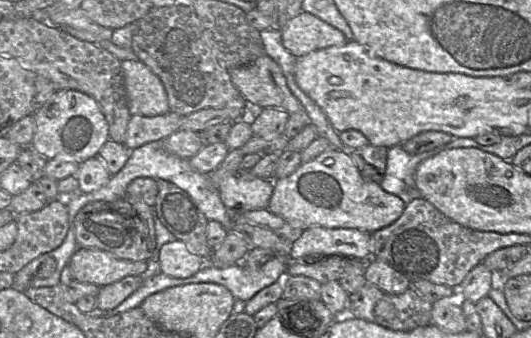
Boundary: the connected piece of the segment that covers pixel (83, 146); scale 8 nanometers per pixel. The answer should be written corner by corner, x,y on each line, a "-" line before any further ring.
57,90
32,115
36,125
30,147
48,160
67,158
80,164
97,157
109,139
109,125
98,103
91,96
77,90

